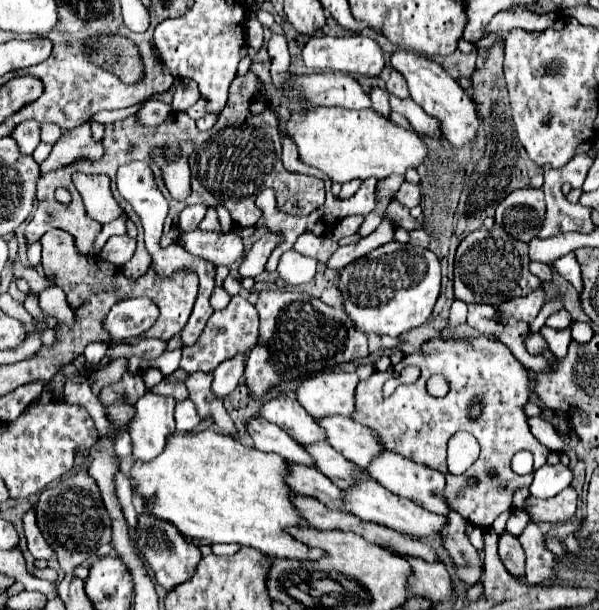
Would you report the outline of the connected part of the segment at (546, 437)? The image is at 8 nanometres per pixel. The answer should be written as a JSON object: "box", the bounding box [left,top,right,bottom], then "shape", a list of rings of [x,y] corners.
{"box":[528,418,566,452],"shape":[[[528,418],[528,426],[530,426],[530,432],[532,436],[542,444],[546,446],[548,450],[552,452],[566,452],[566,442],[556,434],[556,430],[552,428],[552,424],[548,424],[546,420],[542,418]]]}

